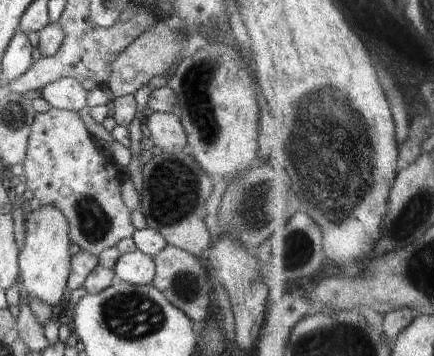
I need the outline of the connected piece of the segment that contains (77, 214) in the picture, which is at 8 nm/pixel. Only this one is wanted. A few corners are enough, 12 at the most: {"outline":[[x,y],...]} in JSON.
{"outline":[[36,113],[22,164],[97,255],[136,231],[112,155],[79,113]]}

